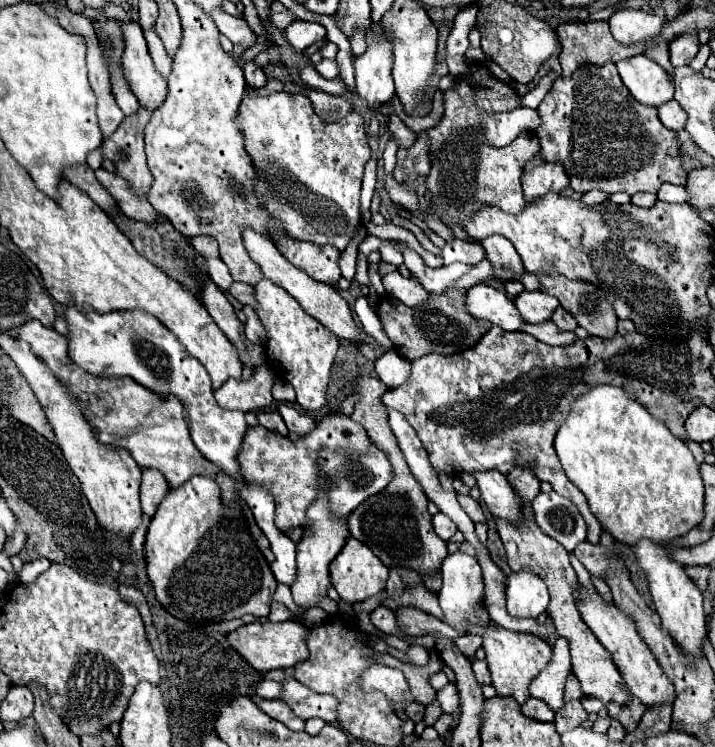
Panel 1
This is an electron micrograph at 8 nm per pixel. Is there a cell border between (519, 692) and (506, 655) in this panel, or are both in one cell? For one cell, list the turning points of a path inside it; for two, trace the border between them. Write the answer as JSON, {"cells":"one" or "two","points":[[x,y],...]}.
{"cells":"one","points":[[518,674]]}

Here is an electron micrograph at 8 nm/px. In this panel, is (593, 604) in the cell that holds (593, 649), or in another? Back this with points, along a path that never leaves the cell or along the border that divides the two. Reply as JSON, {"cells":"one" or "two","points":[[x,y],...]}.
{"cells":"two","points":[[576,595],[576,605],[581,613],[581,618],[591,629],[591,632],[595,634],[597,640],[611,653],[612,657]]}

